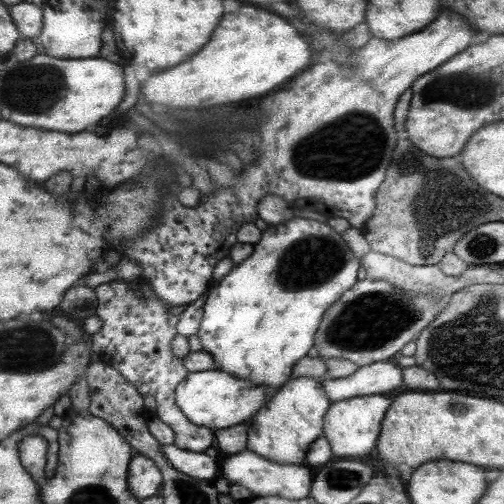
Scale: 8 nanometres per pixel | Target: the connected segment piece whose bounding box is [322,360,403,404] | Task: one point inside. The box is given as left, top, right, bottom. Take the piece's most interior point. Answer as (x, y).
(379, 378)

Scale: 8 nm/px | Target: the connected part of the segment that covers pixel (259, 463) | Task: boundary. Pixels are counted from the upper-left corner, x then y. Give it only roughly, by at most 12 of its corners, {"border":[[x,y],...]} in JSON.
{"border":[[250,450],[223,456],[220,476],[253,497],[310,497],[307,465],[270,462]]}

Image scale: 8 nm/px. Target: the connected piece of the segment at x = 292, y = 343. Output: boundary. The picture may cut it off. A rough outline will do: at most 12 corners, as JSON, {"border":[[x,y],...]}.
{"border":[[327,222],[269,225],[212,283],[216,370],[278,390],[360,260]]}

